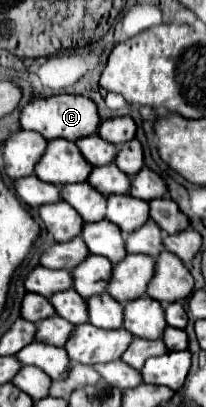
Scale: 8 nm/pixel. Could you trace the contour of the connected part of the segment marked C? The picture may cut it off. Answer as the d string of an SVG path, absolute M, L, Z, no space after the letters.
M59 94L51 98L35 98L21 110L21 126L23 130L35 130L47 140L65 138L65 140L79 140L85 136L91 136L99 128L99 112L97 104L91 98L85 96L71 96L71 94Z

